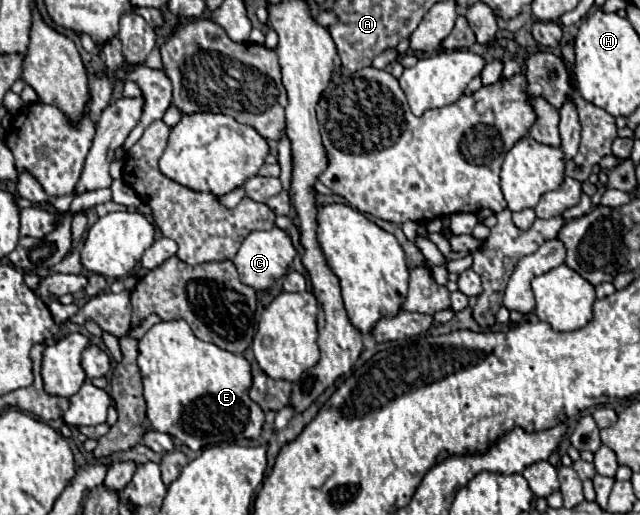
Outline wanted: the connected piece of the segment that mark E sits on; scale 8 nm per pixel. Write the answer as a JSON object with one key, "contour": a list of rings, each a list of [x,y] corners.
{"contour":[[[184,320],[158,322],[138,340],[138,368],[144,380],[146,416],[156,432],[178,438],[194,452],[216,444],[256,440],[260,436],[264,426],[264,412],[248,396],[252,382],[248,360],[242,354],[232,354],[218,348],[216,344],[198,340]]]}

